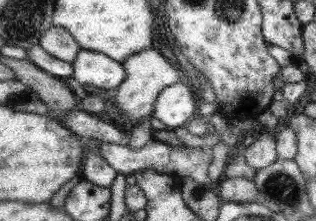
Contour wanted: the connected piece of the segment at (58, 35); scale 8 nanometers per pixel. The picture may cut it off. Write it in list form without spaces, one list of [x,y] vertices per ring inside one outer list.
[[[52,24],[40,38],[42,49],[60,61],[74,63],[76,55],[81,50],[68,30]]]

